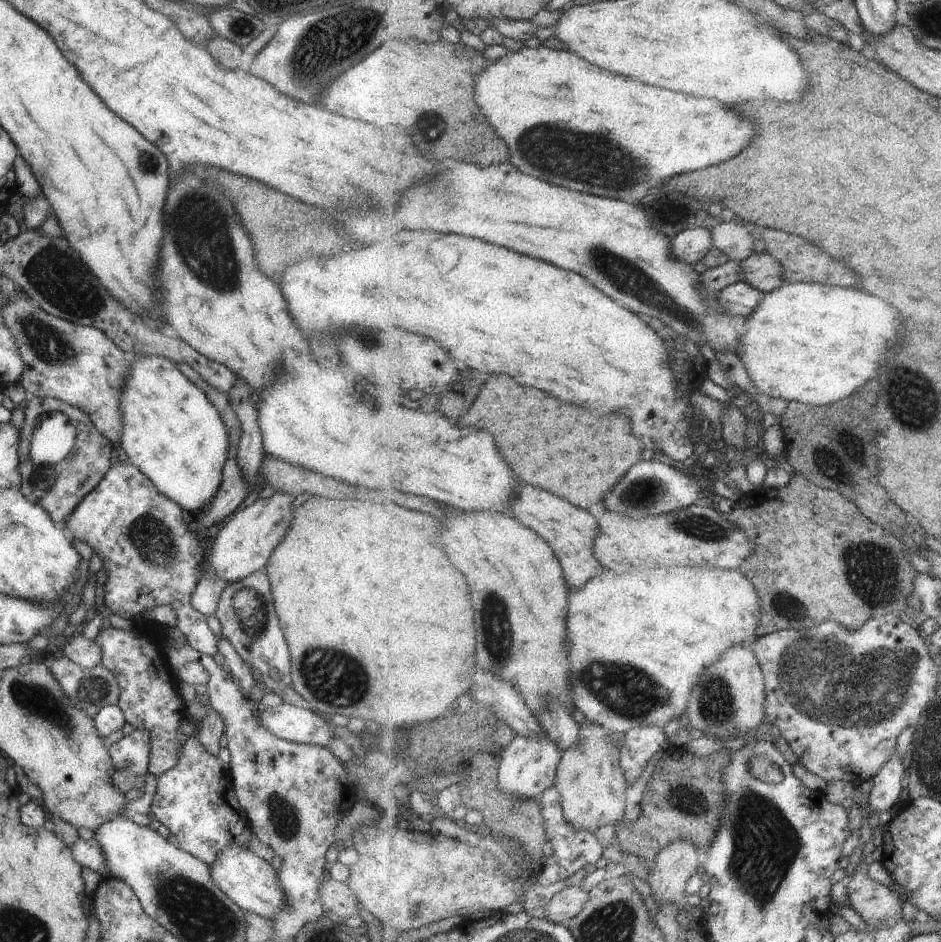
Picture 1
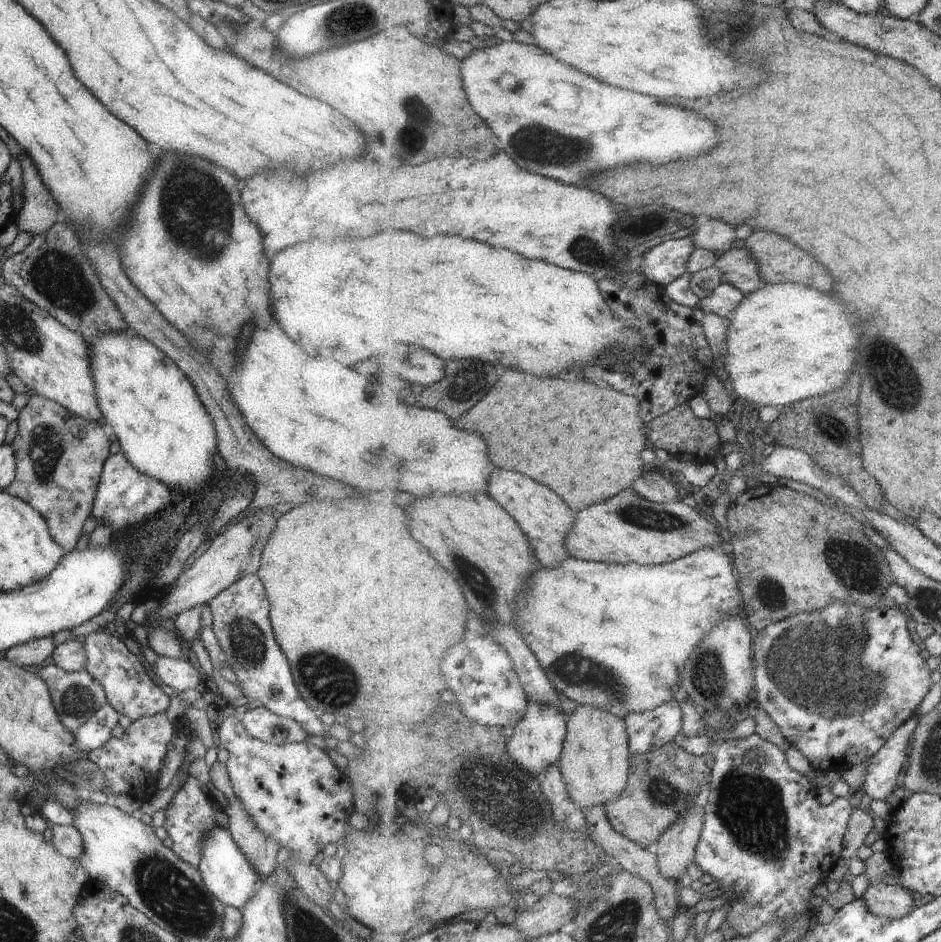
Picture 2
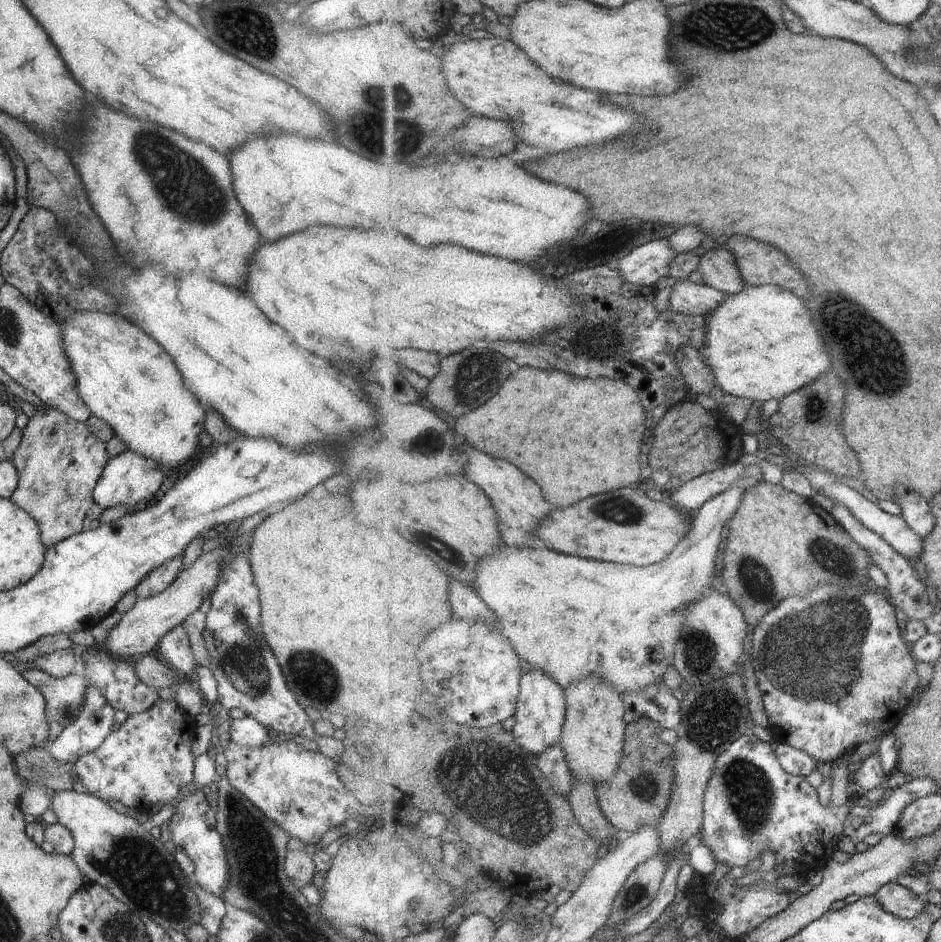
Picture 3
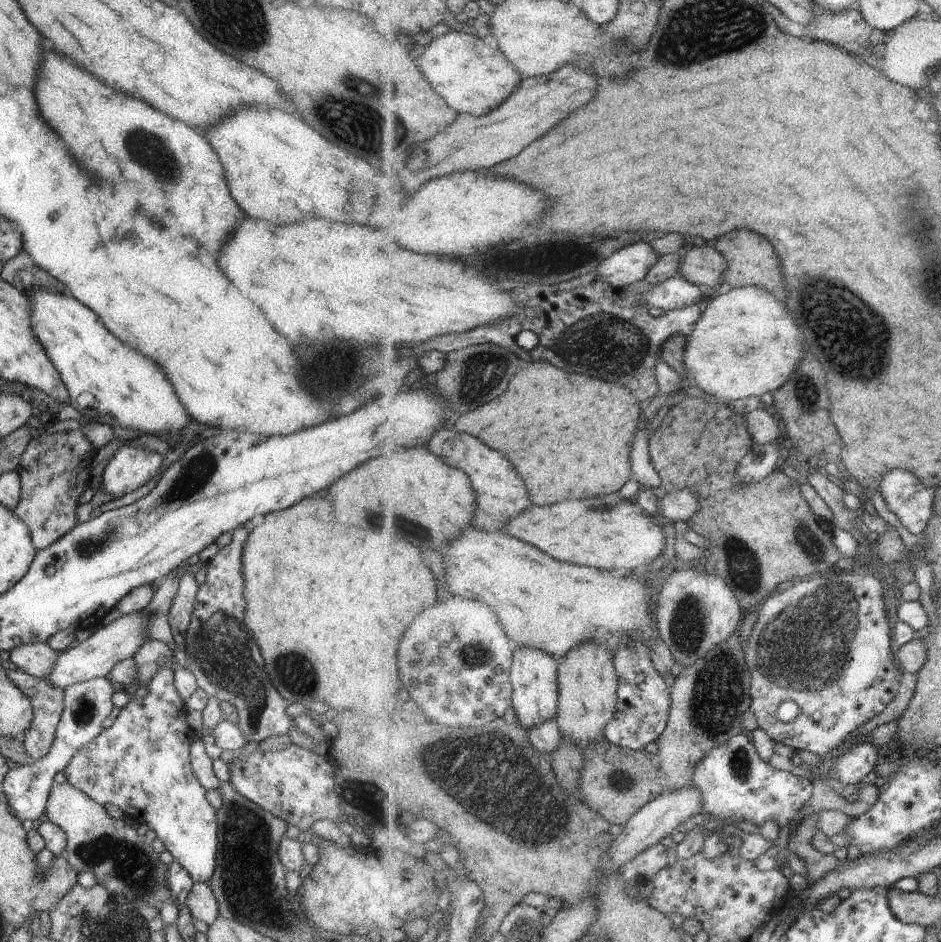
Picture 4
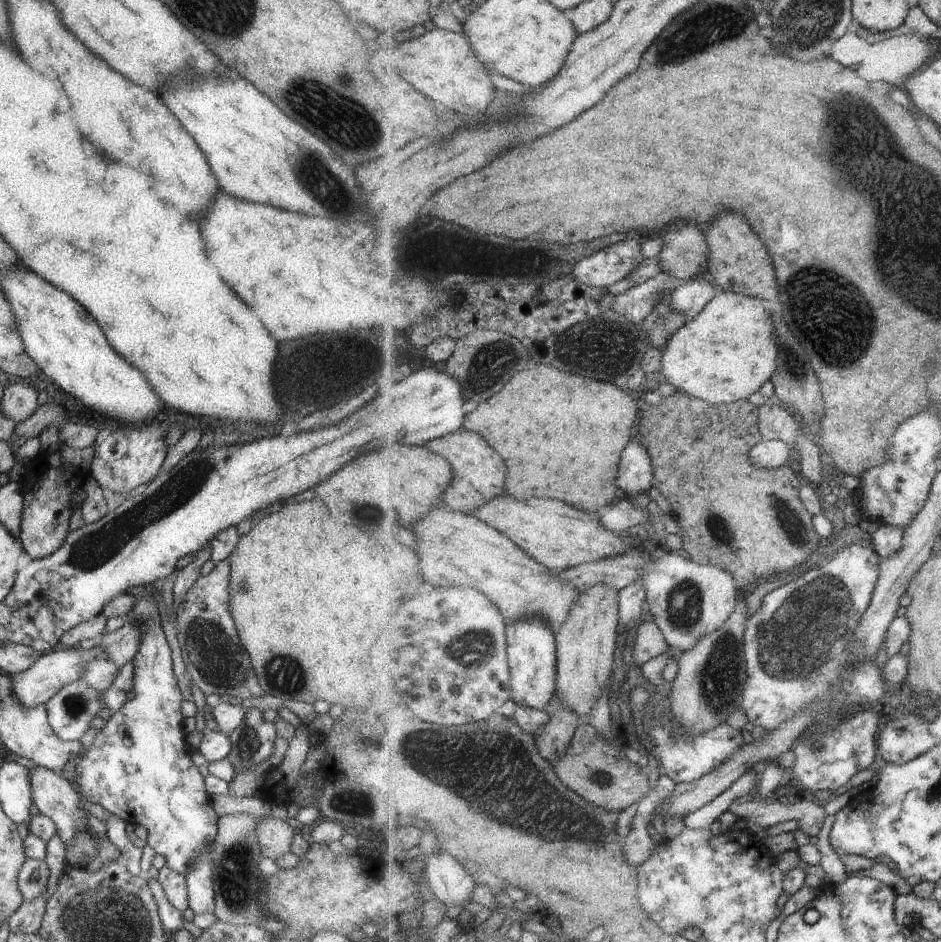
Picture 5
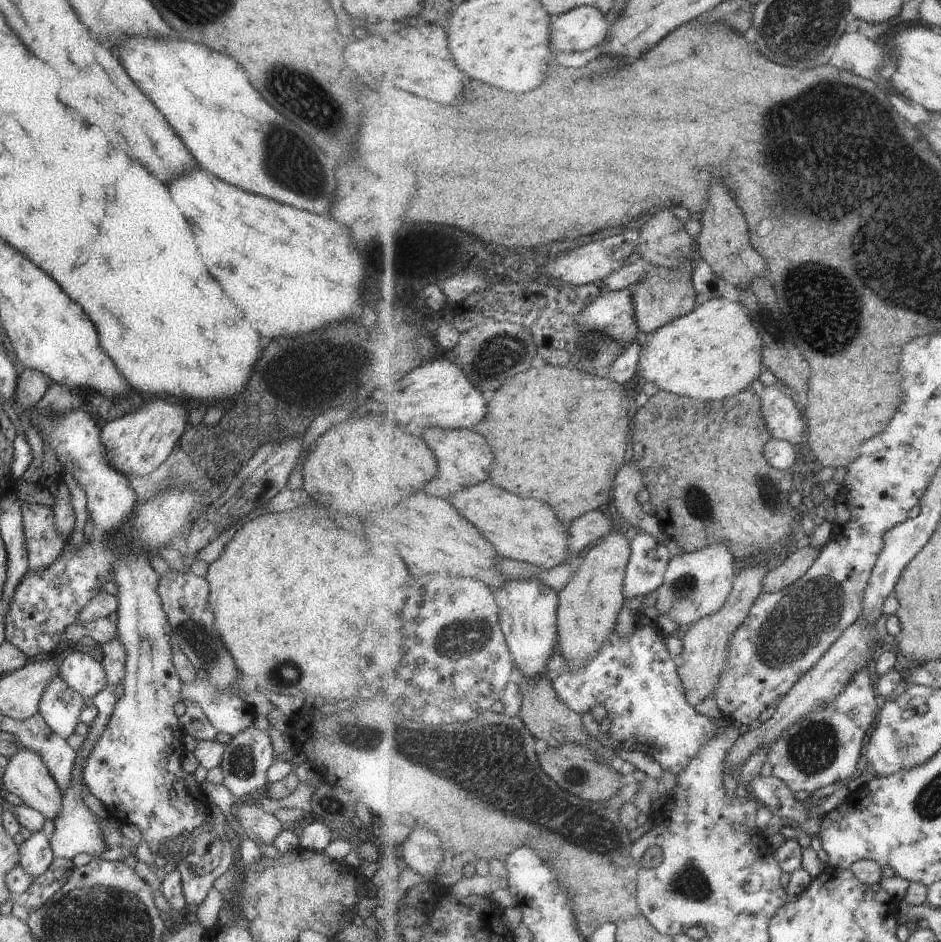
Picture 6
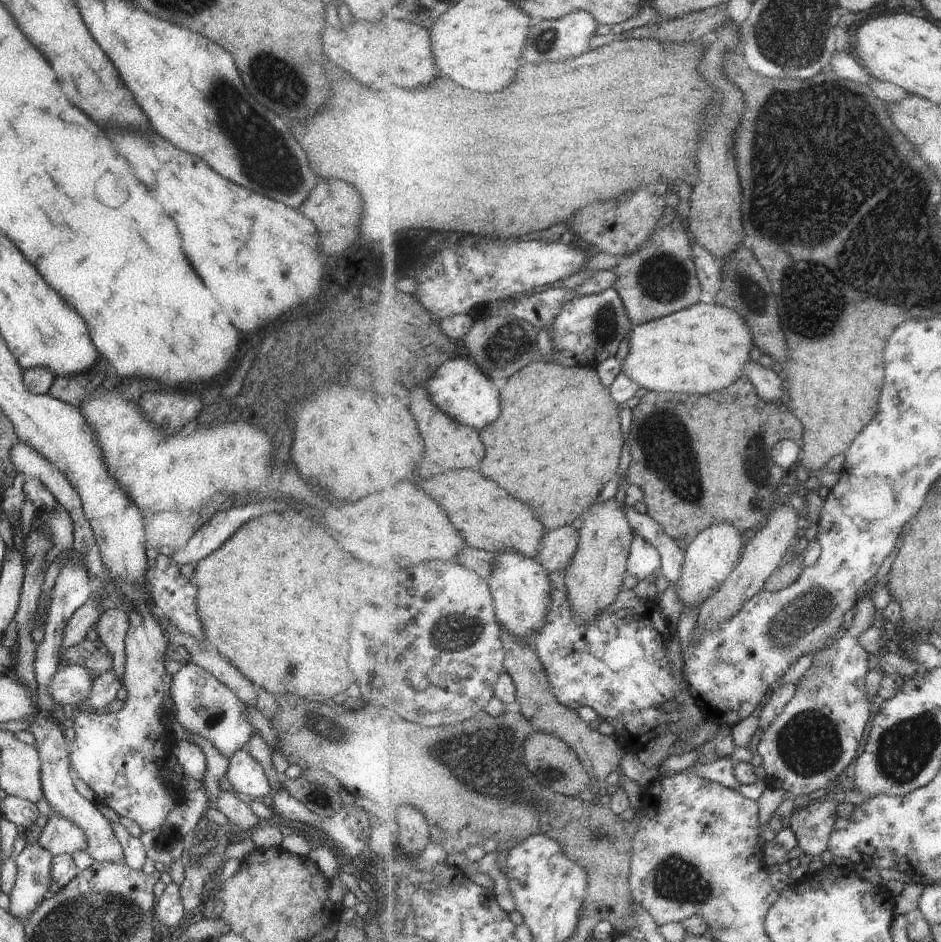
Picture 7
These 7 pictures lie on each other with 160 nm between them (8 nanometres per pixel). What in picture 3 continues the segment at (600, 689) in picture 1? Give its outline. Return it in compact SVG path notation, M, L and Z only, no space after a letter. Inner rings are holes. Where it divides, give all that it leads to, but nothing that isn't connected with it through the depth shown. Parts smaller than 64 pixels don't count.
M739 485L732 486L727 492L708 500L699 510L691 523L690 534L678 544L676 549L664 560L657 564L646 567L638 567L634 564L612 563L607 561L598 561L584 559L575 555L560 553L559 551L550 549L544 544L525 547L520 549L512 546L503 546L498 549L490 557L486 557L478 567L478 578L476 579L475 592L491 606L491 610L495 610L497 618L502 626L504 635L512 642L514 649L522 658L527 666L537 667L546 672L559 686L565 689L571 687L575 682L587 679L590 676L596 676L603 679L607 684L614 686L618 693L623 697L627 693L645 691L652 685L658 685L664 682L664 676L670 671L670 667L674 666L674 658L676 655L676 647L682 633L686 628L688 607L693 603L697 603L706 594L705 592L713 586L713 580L717 571L717 554L719 554L719 546L723 538L723 526L729 522L737 509L741 506L744 492Z

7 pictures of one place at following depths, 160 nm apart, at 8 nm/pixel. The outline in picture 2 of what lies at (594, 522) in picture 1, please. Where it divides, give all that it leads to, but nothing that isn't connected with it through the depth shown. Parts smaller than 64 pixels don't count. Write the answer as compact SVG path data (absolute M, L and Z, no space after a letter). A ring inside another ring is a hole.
M495 468L486 492L494 497L503 508L506 508L507 512L514 516L519 527L527 533L527 536L532 540L538 562L543 567L554 569L573 557L570 554L567 542L568 535L578 520L576 511L561 496L557 496L551 488L547 488L545 484L533 482L531 478L525 478L523 474Z

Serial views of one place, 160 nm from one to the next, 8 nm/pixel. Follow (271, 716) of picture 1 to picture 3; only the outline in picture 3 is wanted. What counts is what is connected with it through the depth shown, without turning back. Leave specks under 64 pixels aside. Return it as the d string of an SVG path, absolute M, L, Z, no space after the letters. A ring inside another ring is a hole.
M245 716L230 722L229 736L236 745L256 747L259 745L270 745L277 743L277 733L271 728L264 727L253 717Z

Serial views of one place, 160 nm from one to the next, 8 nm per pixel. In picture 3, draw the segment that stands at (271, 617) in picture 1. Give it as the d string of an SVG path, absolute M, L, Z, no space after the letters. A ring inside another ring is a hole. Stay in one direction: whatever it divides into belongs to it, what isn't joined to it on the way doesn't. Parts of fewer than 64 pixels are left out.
M239 550L223 564L218 573L218 583L210 594L209 606L200 633L210 658L207 668L215 677L216 696L222 708L240 708L247 716L276 733L292 734L297 740L313 740L312 721L287 688L281 667L260 630L258 590L247 551Z

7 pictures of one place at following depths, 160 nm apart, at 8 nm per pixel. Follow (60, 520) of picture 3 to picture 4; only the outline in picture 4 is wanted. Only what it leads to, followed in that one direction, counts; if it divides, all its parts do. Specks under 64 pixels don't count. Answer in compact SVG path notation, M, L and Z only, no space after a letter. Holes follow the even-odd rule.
M39 427L38 435L36 437L31 435L20 456L18 468L21 494L12 511L28 526L32 545L38 551L76 525L75 508L82 501L82 492L89 484L93 445L85 439L81 428L47 432L43 427ZM63 450L71 450L73 454L69 458L73 460L67 460L67 454L61 454Z

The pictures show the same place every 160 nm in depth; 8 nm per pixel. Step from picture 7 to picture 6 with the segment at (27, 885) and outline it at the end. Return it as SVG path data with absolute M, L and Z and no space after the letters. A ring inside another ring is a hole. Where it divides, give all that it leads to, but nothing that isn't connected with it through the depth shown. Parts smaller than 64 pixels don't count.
M41 831L26 834L25 840L18 846L18 855L18 864L21 865L27 874L30 874L34 878L37 875L40 875L54 859L51 847L49 846L49 841Z

